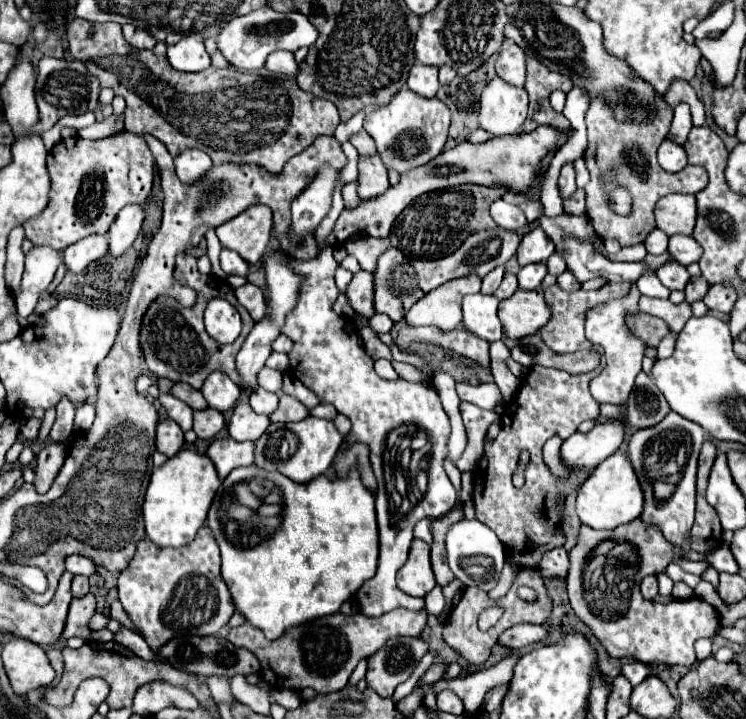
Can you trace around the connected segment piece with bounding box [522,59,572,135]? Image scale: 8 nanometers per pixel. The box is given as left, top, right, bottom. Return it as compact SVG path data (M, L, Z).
M526 59L526 85L528 91L529 110L522 127L522 133L530 133L538 125L548 125L558 129L558 133L566 135L570 131L570 121L556 113L550 107L550 93L561 90L565 93L572 89L570 77L564 77L562 73L554 73L540 65L536 59Z

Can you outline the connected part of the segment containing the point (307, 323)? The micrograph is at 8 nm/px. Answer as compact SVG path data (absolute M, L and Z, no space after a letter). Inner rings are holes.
M322 247L320 255L312 261L288 261L288 267L304 277L300 285L300 295L296 307L286 315L282 325L282 333L292 339L294 347L290 357L288 373L294 379L302 381L308 389L312 389L324 403L332 403L338 413L346 415L352 421L352 431L348 433L348 441L362 441L370 447L370 461L378 481L376 489L376 515L380 529L380 559L378 573L368 579L356 599L360 603L360 611L368 617L380 617L396 607L406 607L414 611L422 611L424 598L408 597L400 593L396 587L396 573L408 559L408 549L412 543L412 529L420 519L436 519L452 511L456 505L456 489L450 483L442 463L448 457L448 437L450 437L450 419L442 409L440 397L434 387L426 383L410 383L404 379L388 381L376 375L374 361L364 351L354 321L344 319L332 311L336 297L340 295L334 283L334 271L338 263L332 257L332 247ZM416 423L422 427L432 441L432 459L430 459L430 481L428 491L422 499L408 499L396 487L396 467L394 467L394 449L388 449L388 435L400 425Z

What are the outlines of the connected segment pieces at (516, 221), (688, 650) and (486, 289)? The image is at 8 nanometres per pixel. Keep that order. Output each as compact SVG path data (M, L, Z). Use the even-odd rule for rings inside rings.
M496 199L496 201L490 205L490 215L492 215L492 219L494 219L500 227L510 229L510 231L520 231L524 225L528 225L524 211L522 211L518 205L508 203L508 201L504 201L504 199Z
M636 519L628 525L620 525L612 531L594 531L588 525L580 527L578 543L570 551L570 571L568 571L568 597L578 619L592 631L592 635L604 645L606 653L612 659L622 657L642 657L644 663L666 663L666 665L682 665L692 667L696 663L694 643L702 637L712 637L720 625L718 611L700 597L692 597L686 601L670 601L670 603L654 603L644 601L640 595L640 581L646 575L664 573L664 569L672 563L674 549L664 541L664 535L656 525L644 525L644 521Z
M504 265L502 267L496 267L496 269L492 269L484 279L482 279L482 293L484 295L490 295L490 293L494 293L498 287L500 287L500 281L502 281L502 277L504 277L504 273L506 273L506 269L504 269Z

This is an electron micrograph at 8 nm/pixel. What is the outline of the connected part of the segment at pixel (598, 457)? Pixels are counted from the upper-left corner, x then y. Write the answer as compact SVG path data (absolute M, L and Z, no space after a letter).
M624 415L596 425L588 433L574 433L562 443L562 459L566 465L592 469L618 451L624 439Z

